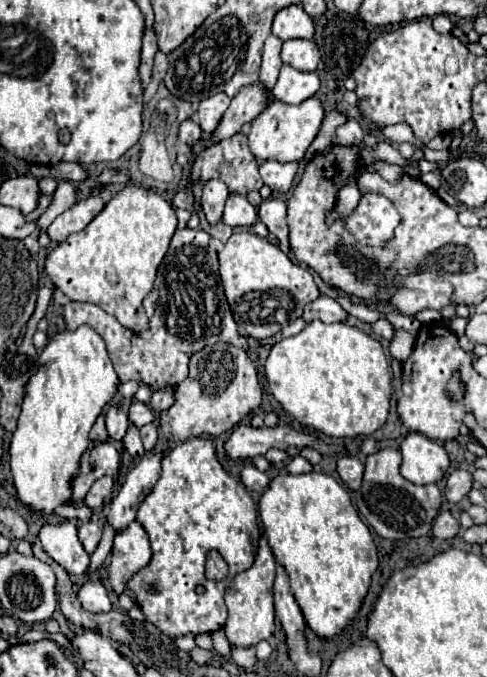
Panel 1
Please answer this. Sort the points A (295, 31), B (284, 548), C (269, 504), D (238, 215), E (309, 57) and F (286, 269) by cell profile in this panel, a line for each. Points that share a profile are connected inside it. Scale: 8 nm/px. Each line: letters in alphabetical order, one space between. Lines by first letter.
A
B C
D
E
F

